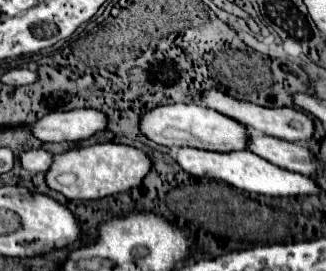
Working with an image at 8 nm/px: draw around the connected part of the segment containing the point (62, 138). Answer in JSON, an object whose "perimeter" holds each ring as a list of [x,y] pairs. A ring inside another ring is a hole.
{"perimeter":[[[93,108],[51,112],[31,128],[41,142],[81,142],[107,130],[107,116]]]}

